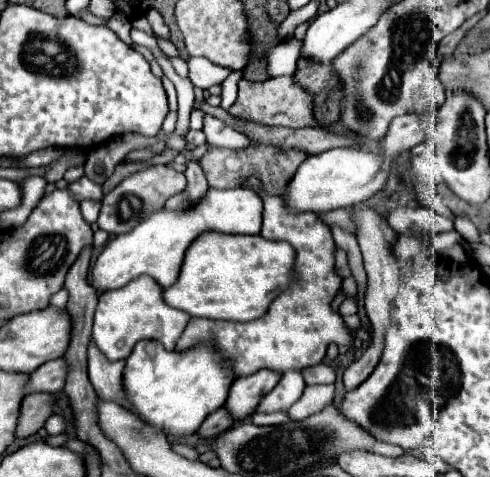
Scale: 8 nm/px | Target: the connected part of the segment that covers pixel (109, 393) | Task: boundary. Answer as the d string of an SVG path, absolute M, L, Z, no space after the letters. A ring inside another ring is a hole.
M90 340L90 344L88 344L88 378L90 378L96 394L104 396L104 400L116 400L118 404L124 406L124 396L122 396L122 388L120 388L122 370L124 370L124 362L106 360L106 356Z

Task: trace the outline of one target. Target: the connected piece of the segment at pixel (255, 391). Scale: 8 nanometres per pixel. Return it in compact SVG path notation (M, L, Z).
M260 370L252 376L234 380L234 384L230 386L228 398L224 402L224 408L230 412L234 422L244 420L246 416L256 412L256 406L260 404L260 400L278 384L278 380L280 380L280 374L270 370Z

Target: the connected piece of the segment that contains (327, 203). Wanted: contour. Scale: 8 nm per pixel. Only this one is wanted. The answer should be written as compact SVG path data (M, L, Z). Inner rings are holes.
M332 148L316 156L308 156L296 170L296 174L286 184L282 200L290 212L314 212L324 214L336 208L348 208L352 204L362 204L382 190L388 178L390 162L376 152L356 150L356 148Z

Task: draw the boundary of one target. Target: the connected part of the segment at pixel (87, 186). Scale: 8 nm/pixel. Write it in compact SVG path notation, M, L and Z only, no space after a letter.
M86 176L76 180L76 182L72 182L72 184L68 184L68 190L70 190L70 194L78 202L86 200L86 198L90 198L90 200L102 200L102 188L100 188L100 184L94 184Z

